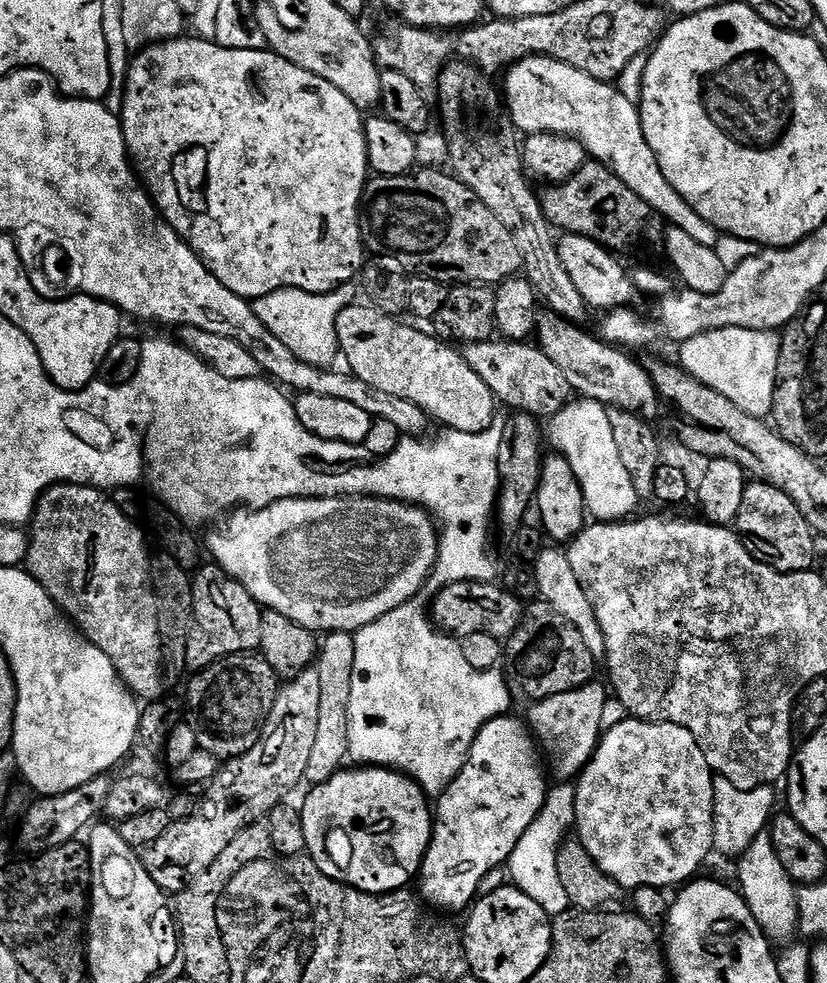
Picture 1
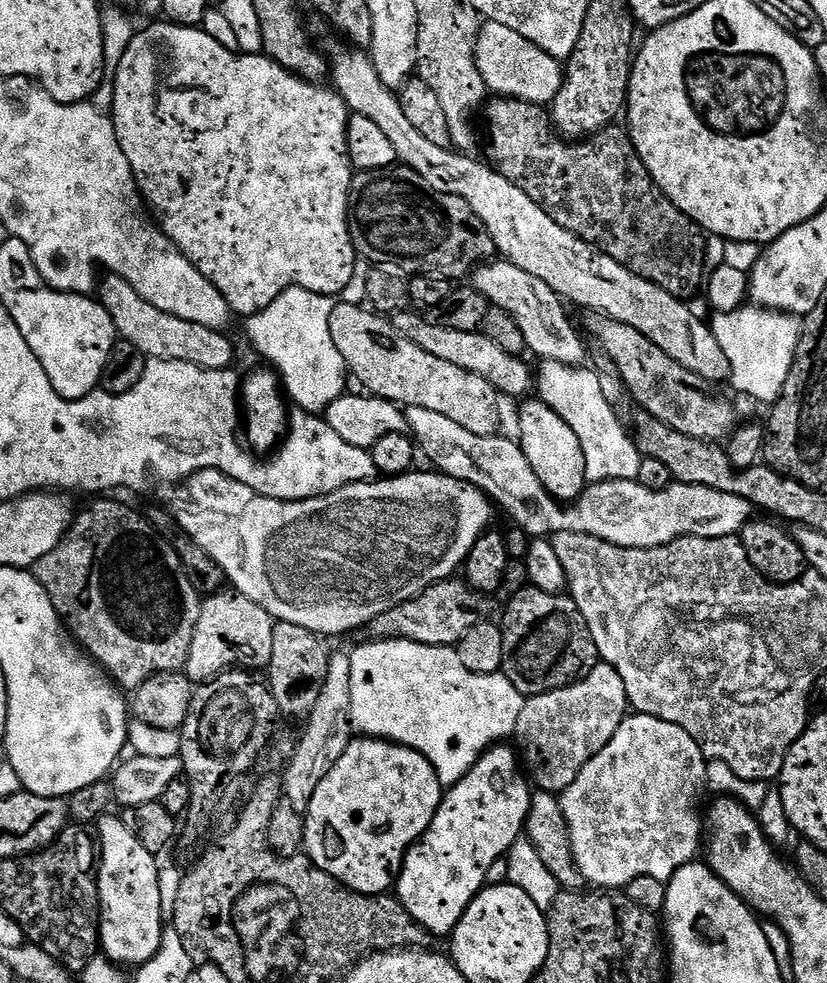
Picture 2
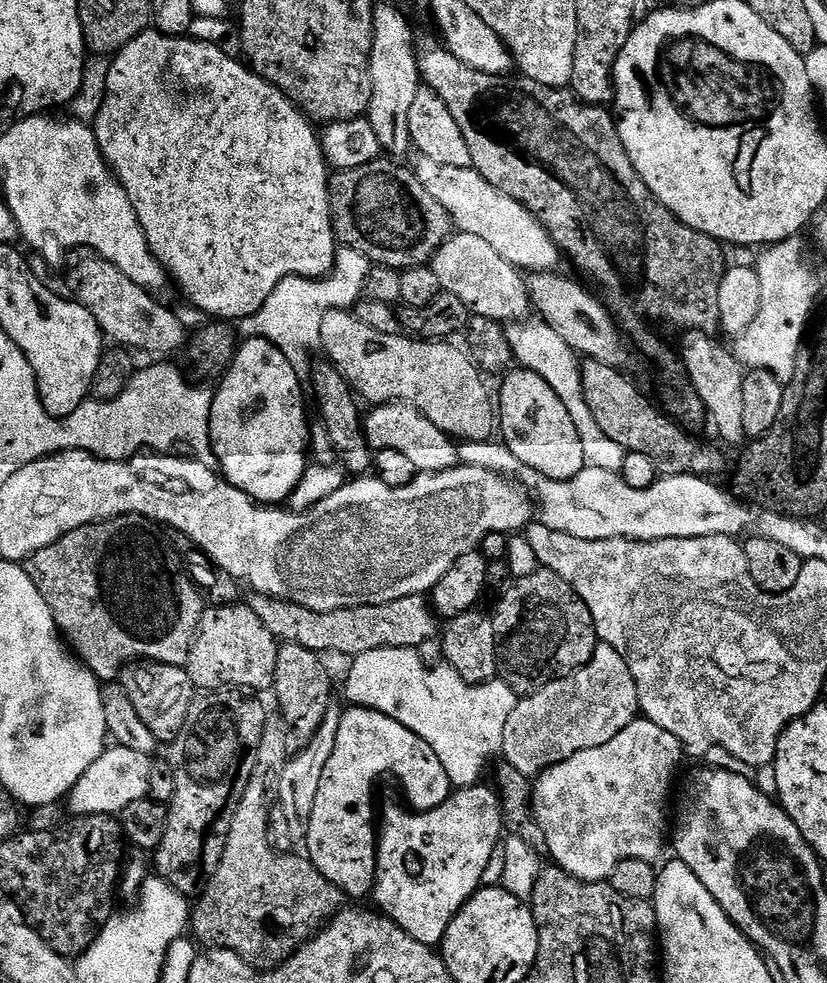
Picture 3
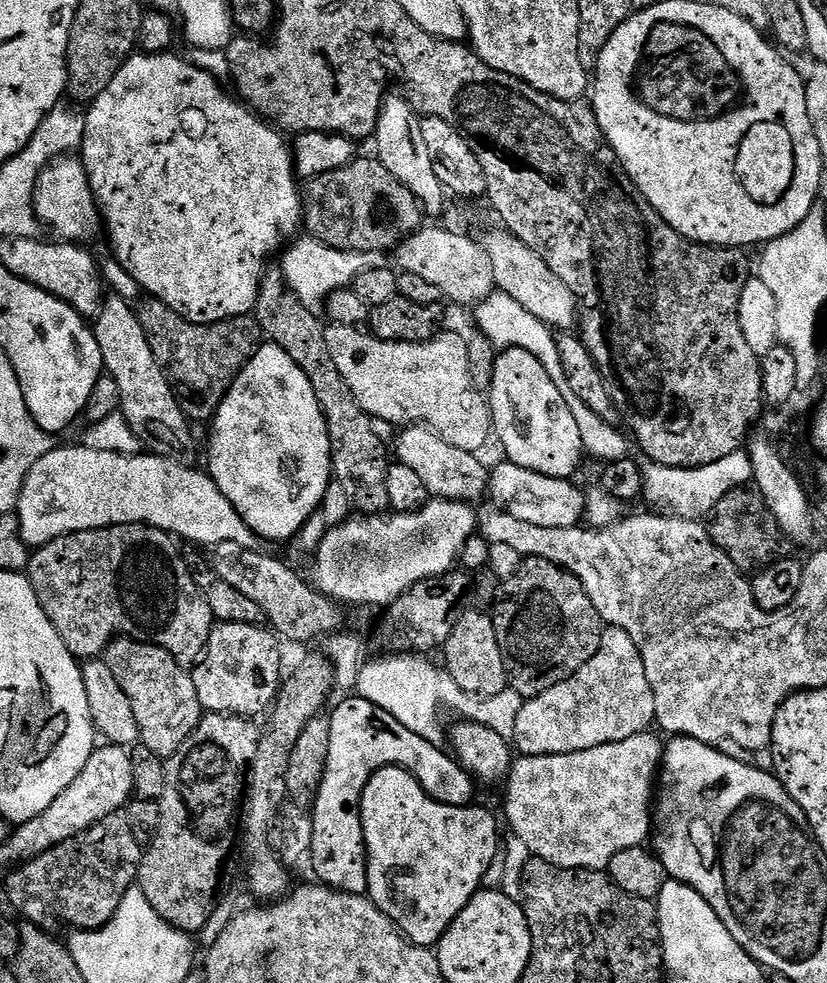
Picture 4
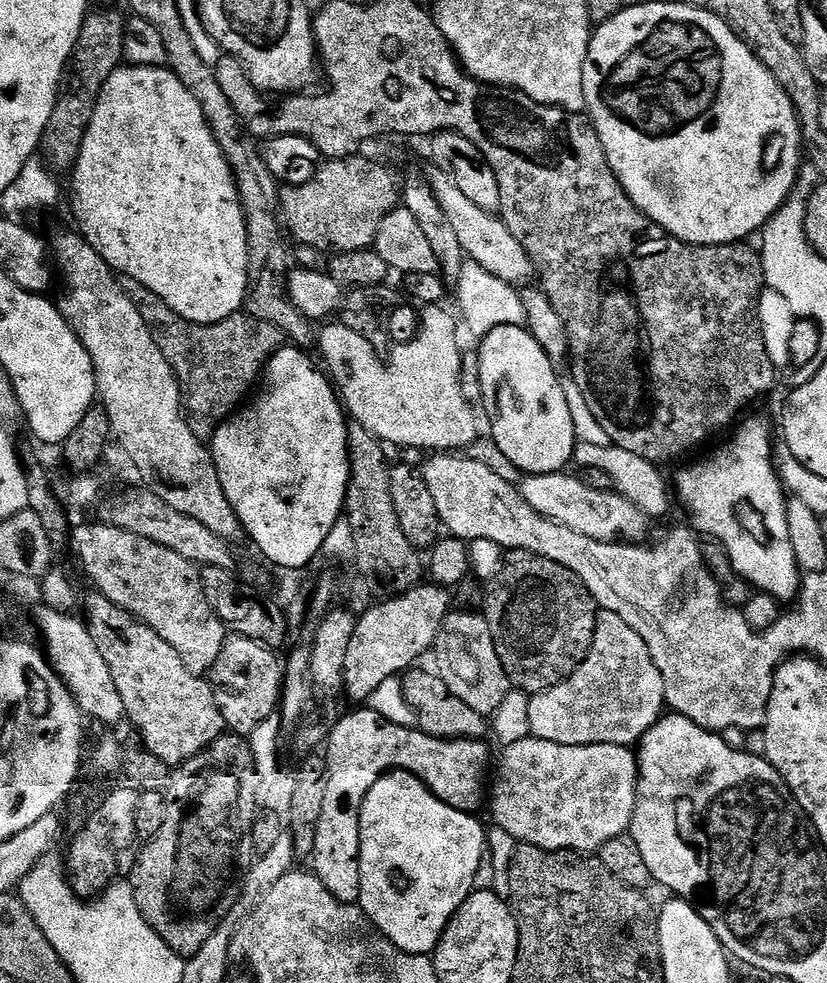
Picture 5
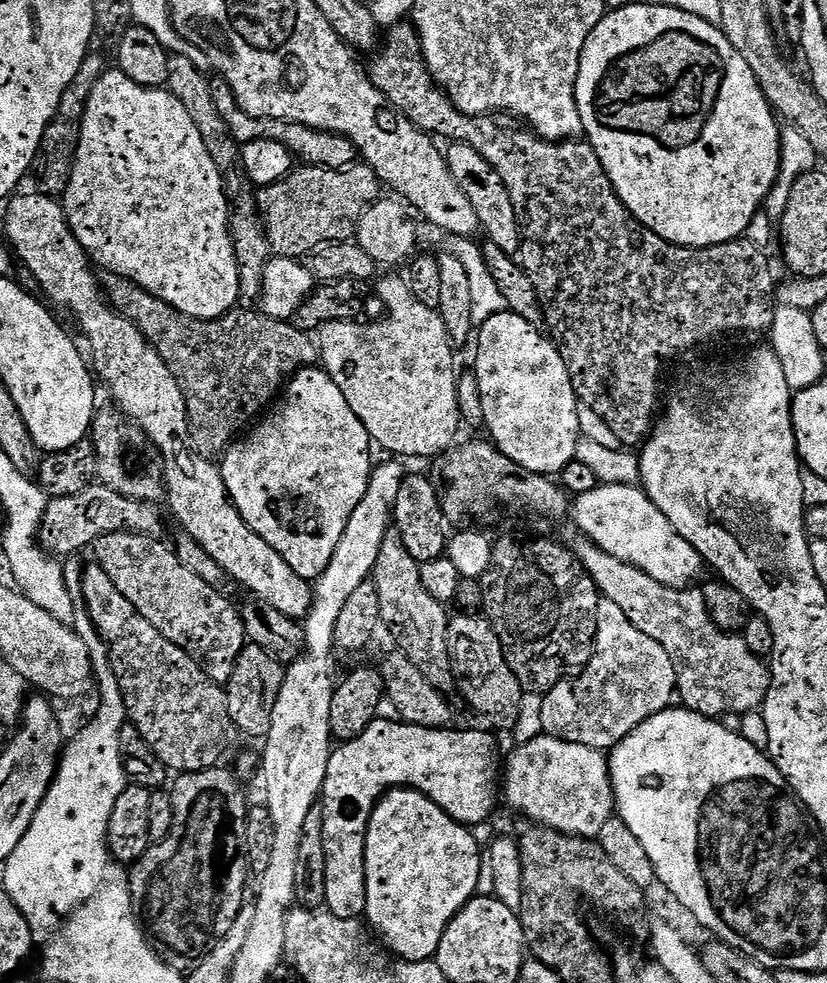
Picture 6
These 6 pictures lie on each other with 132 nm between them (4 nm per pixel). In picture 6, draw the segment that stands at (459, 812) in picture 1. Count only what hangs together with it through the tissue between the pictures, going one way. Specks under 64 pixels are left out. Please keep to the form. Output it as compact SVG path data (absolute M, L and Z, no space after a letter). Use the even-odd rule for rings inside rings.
M394 788L377 800L364 843L364 916L367 927L379 937L391 955L410 962L435 957L446 926L476 895L481 851L481 845L474 842L471 831L465 825L451 820L438 805L430 802L430 798L413 788Z

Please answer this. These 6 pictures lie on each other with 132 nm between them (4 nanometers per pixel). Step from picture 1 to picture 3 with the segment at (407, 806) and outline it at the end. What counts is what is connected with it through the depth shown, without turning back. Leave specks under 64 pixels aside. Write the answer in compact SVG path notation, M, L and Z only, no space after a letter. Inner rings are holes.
M349 707L340 720L338 742L334 744L334 754L330 754L330 762L326 762L326 770L322 778L322 786L318 786L318 798L314 800L314 814L308 823L307 859L334 886L344 891L345 897L373 895L376 886L376 850L378 847L378 808L372 805L376 796L376 783L383 776L392 775L400 780L404 792L408 795L407 803L415 811L429 812L452 797L454 791L450 782L450 774L446 774L446 766L438 759L438 754L414 734L414 730L406 730L402 722L394 722L386 714L369 708Z

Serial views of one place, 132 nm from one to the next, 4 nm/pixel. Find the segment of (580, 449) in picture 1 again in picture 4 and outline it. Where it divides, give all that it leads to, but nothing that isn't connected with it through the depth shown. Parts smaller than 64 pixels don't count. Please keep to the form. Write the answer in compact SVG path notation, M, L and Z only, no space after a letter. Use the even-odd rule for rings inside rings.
M493 290L486 299L475 305L474 312L476 312L475 327L482 334L486 334L486 338L490 338L490 342L496 345L497 349L530 350L530 354L534 354L534 358L538 358L538 362L542 362L542 366L546 366L546 374L550 374L554 386L558 386L558 390L562 390L562 398L566 398L566 406L570 406L570 414L574 414L574 418L578 421L578 430L582 434L584 450L589 457L593 456L594 459L600 460L599 462L607 462L623 460L629 455L629 437L619 427L616 429L615 423L598 418L598 414L594 414L594 410L590 410L590 406L586 406L586 402L580 401L574 395L574 390L570 390L570 385L566 382L566 374L562 371L562 362L558 359L558 348L553 329L549 328L547 324L543 324L538 318L534 318L534 314L530 314L530 310L522 310L521 304L514 302L514 298L510 298L510 294L499 290Z

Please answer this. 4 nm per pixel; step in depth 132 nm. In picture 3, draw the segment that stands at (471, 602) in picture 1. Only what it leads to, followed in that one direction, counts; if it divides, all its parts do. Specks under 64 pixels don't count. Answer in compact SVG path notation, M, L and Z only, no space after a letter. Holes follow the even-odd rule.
M253 595L250 606L258 618L270 630L270 634L275 636L277 641L285 644L297 644L306 646L306 650L327 654L327 652L337 652L340 656L355 658L366 654L366 650L386 650L387 648L411 648L413 650L423 649L423 644L428 644L432 639L437 639L441 631L442 624L436 612L432 609L429 597L407 596L398 598L394 602L386 602L382 606L360 606L358 608L347 608L346 610L334 610L333 612L319 612L318 610L306 610L306 606L291 604L289 600L276 600L272 596Z

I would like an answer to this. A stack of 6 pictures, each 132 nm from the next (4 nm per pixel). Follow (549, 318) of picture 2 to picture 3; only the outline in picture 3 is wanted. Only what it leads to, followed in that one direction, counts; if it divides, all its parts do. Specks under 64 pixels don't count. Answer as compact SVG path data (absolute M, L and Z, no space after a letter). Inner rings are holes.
M457 231L450 236L432 257L430 267L434 274L438 274L445 293L462 298L472 316L501 322L524 322L529 319L528 311L533 311L532 299L528 297L528 282L521 269L506 262L502 254L495 252L484 239L474 238L474 234Z

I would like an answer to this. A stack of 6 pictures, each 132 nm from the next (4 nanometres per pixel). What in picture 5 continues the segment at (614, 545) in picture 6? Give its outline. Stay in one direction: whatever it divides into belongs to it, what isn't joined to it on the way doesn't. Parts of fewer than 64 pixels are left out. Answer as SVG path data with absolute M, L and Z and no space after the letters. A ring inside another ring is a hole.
M555 472L549 476L523 477L524 484L519 485L521 494L546 518L558 522L562 526L570 526L570 530L578 530L578 534L586 534L586 538L595 540L606 540L609 542L640 542L648 532L650 517L634 502L630 502L613 490L603 492L602 490L590 490L575 475L561 474Z

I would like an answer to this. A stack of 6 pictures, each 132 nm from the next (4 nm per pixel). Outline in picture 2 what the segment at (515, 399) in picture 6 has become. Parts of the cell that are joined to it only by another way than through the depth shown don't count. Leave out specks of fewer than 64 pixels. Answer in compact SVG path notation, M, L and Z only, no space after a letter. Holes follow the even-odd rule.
M528 398L523 401L524 404L520 408L520 436L518 435L518 443L520 448L526 454L526 462L530 462L530 466L534 470L534 474L538 474L538 482L542 482L542 486L549 492L555 500L561 502L571 502L577 500L585 490L588 475L586 474L586 454L582 454L582 442L578 442L578 434L574 434L574 430L562 417L552 409L551 403L540 400L532 400Z

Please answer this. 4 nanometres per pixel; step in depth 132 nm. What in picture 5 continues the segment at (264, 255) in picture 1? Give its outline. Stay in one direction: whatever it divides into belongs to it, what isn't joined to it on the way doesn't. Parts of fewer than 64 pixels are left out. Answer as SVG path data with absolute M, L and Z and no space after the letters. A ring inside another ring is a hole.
M121 66L110 74L102 94L98 98L98 106L94 106L94 118L90 118L90 126L86 130L86 138L82 142L82 154L75 168L70 173L72 179L72 212L76 215L75 227L98 254L120 276L134 278L134 282L142 282L146 290L154 290L174 314L186 318L195 324L217 324L226 318L237 315L245 307L248 298L248 235L246 234L246 218L240 205L240 195L236 189L236 180L232 176L232 168L226 162L210 126L206 122L206 114L202 114L202 106L190 90L186 90L183 82L177 78L171 68L134 68Z

